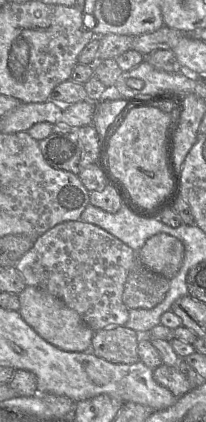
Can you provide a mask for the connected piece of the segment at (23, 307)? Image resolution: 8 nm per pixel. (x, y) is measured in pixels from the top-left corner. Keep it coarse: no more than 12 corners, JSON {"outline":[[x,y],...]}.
{"outline":[[26,286],[20,315],[67,352],[91,348],[94,331],[57,297]]}

